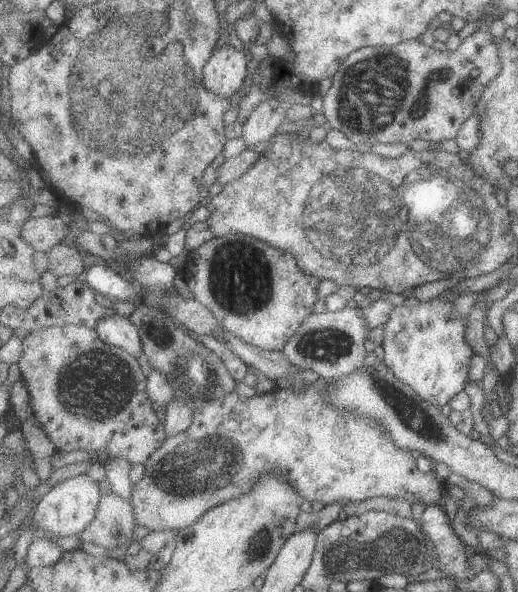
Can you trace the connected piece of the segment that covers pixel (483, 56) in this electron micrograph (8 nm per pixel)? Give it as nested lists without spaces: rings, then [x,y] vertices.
[[[487,16],[485,18],[479,18],[479,30],[473,31],[469,36],[462,39],[458,47],[453,50],[437,51],[431,46],[423,44],[420,40],[405,40],[405,42],[399,42],[395,45],[380,44],[379,46],[365,47],[359,52],[353,52],[342,67],[337,71],[333,78],[332,85],[330,86],[327,93],[322,98],[323,100],[323,114],[326,117],[327,122],[333,129],[339,130],[346,137],[351,138],[355,144],[409,144],[413,140],[425,140],[425,142],[441,142],[443,140],[454,139],[457,136],[457,132],[463,126],[463,123],[469,116],[475,113],[477,102],[481,98],[481,93],[485,90],[485,86],[499,74],[501,70],[501,62],[499,62],[499,56],[497,52],[497,46],[493,42],[493,37],[489,34],[489,24],[492,20],[489,20]]]

